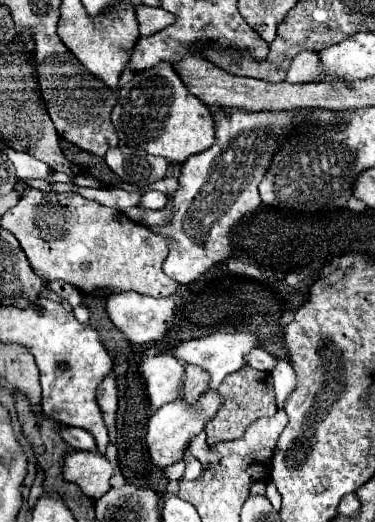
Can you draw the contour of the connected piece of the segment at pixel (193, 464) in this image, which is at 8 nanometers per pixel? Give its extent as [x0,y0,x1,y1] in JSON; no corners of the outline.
[183,450,203,480]

